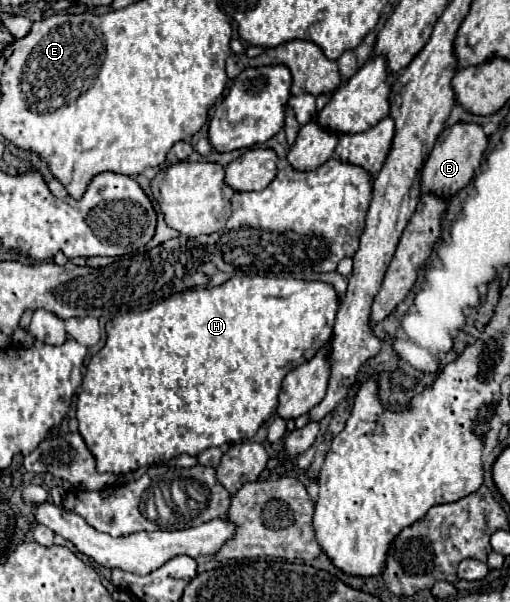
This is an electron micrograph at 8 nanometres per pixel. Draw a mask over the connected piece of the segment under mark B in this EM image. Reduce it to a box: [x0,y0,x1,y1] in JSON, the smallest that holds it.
[421,122,487,196]

